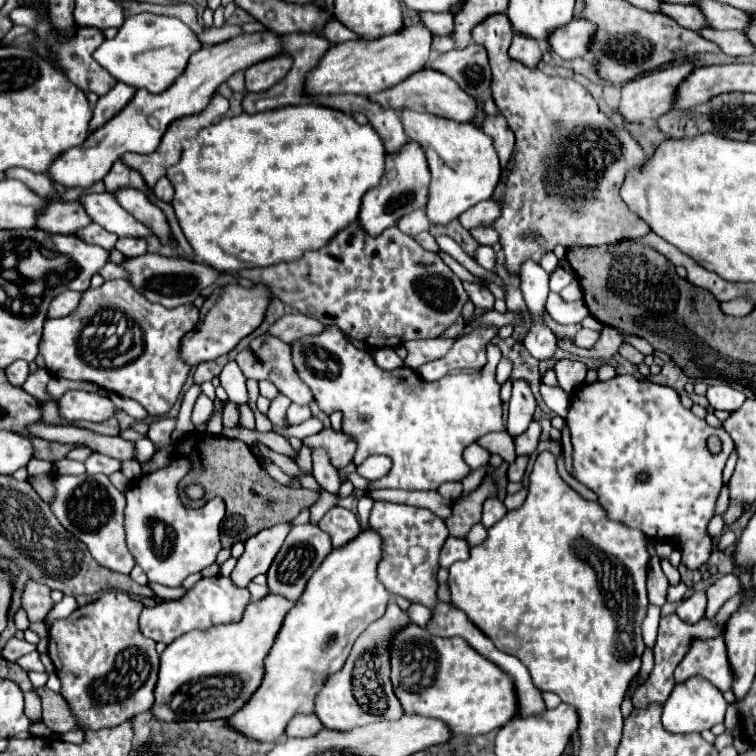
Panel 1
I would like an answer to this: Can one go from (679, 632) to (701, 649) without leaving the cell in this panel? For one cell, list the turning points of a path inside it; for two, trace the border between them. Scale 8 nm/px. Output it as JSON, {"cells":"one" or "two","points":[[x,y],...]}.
{"cells":"two","points":[[677,683],[674,678],[675,669],[688,653],[692,642],[695,639],[713,638],[724,632]]}

